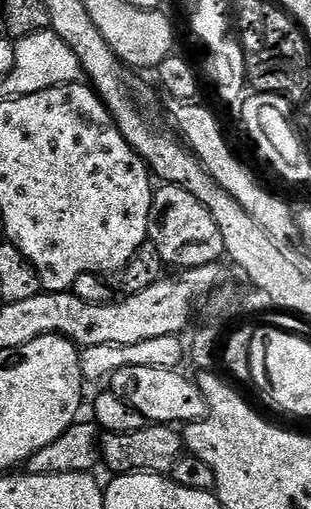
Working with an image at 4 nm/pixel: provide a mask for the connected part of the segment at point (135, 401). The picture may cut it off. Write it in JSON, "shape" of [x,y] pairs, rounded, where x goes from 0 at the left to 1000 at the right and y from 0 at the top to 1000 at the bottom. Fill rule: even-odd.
{"shape":[[[444,719],[441,723],[389,723],[350,745],[354,772],[373,774],[402,794],[415,794],[486,833],[598,833],[643,829],[666,817],[666,788],[646,770],[637,749],[624,741],[598,743],[585,725],[492,723]]]}

